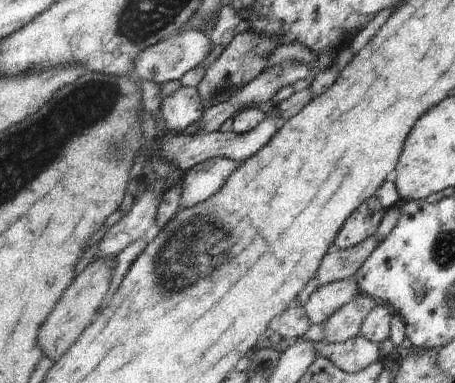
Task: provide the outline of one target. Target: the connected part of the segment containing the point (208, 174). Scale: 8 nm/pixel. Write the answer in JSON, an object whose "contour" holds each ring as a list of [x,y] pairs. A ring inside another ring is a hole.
{"contour":[[[229,156],[211,158],[185,172],[180,209],[193,208],[213,198],[243,163]]]}

